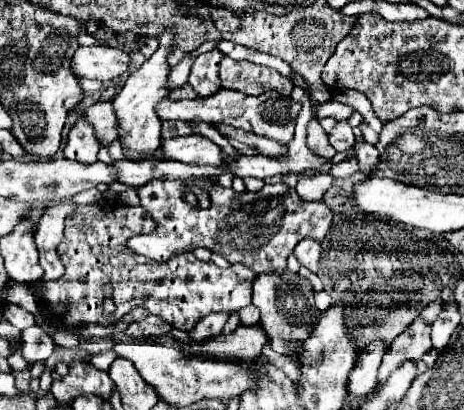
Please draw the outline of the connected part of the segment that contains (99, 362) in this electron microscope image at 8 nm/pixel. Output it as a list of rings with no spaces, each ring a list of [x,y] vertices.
[[[107,350],[107,352],[103,352],[103,354],[95,354],[95,356],[91,358],[91,364],[93,364],[97,370],[107,372],[109,366],[111,366],[111,362],[113,362],[115,358],[117,358],[115,352],[113,352],[113,350]]]

